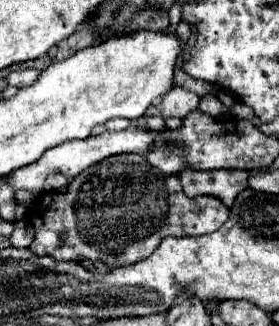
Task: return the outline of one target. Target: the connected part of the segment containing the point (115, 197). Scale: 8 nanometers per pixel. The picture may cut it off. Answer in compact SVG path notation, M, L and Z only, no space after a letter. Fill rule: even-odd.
M118 154L110 156L86 172L78 174L70 180L66 192L44 192L36 198L26 212L26 220L34 226L34 240L28 248L32 248L38 256L52 256L56 260L78 262L88 270L98 274L106 274L106 270L114 270L118 266L132 266L148 258L164 236L202 236L216 232L226 220L230 210L214 196L196 196L188 198L182 192L182 184L178 176L166 176L160 170L152 168L142 154ZM60 232L66 232L66 242L60 242Z

